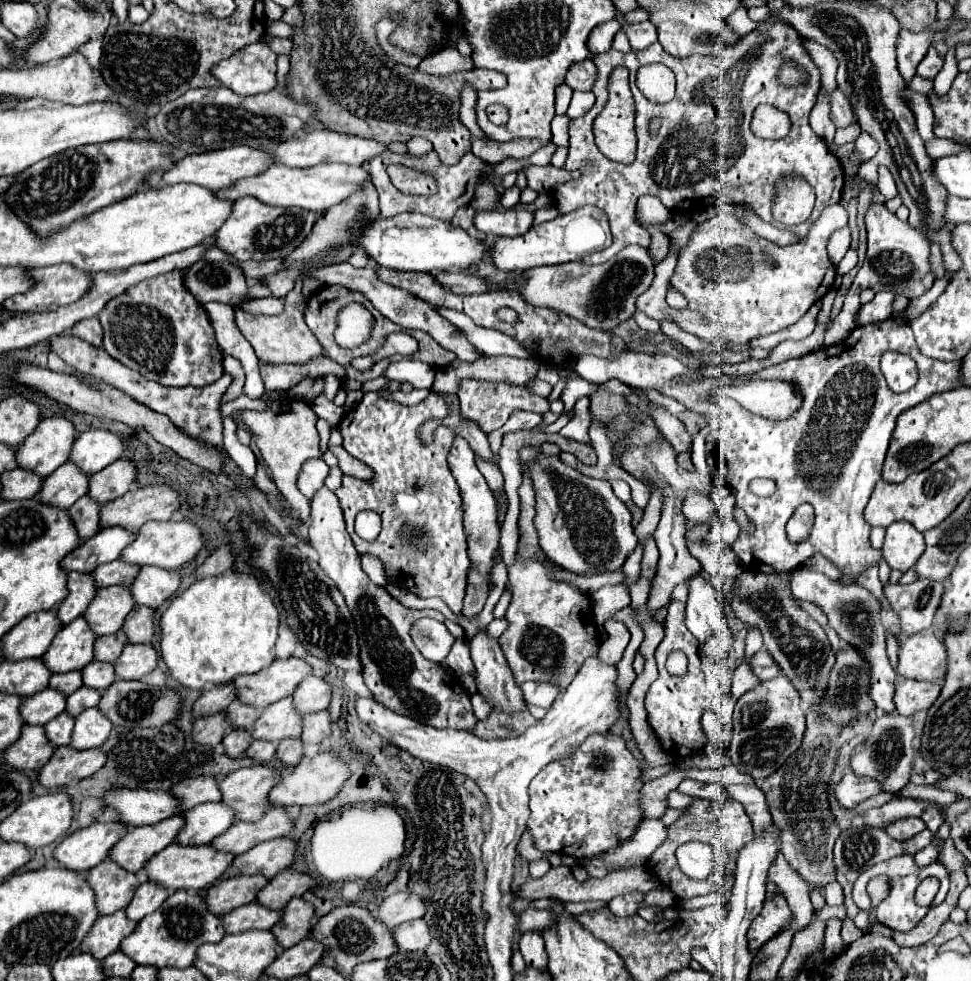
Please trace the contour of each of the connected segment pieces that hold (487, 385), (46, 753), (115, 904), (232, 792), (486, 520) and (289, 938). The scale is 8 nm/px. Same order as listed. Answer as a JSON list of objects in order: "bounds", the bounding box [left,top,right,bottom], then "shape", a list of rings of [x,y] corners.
[{"bounds":[460,378,548,433],"shape":[[[468,378],[462,381],[460,391],[460,413],[464,419],[476,423],[484,433],[490,433],[494,429],[500,429],[512,411],[516,409],[526,409],[534,413],[546,413],[548,411],[548,401],[544,397],[534,395],[526,385],[510,385],[510,383],[492,383],[492,381],[480,381],[480,379]]]},{"bounds":[4,725,56,769],"shape":[[[24,725],[20,739],[4,751],[4,761],[16,769],[42,769],[56,747],[48,741],[44,727]]]},{"bounds":[88,859,140,915],"shape":[[[110,859],[90,869],[88,883],[96,893],[100,915],[110,915],[126,909],[140,885],[134,873],[122,869]]]},{"bounds":[220,765,280,821],"shape":[[[252,765],[220,781],[222,801],[234,809],[236,821],[260,821],[270,809],[268,793],[280,781],[280,771],[270,765]]]},{"bounds":[448,435,500,619],"shape":[[[456,435],[454,445],[450,449],[448,455],[448,463],[450,463],[450,471],[460,487],[460,495],[464,501],[464,527],[466,527],[466,541],[468,541],[468,557],[470,557],[470,571],[468,571],[468,581],[466,581],[466,595],[464,595],[464,603],[462,603],[462,615],[472,619],[476,617],[482,607],[484,601],[488,597],[488,587],[490,587],[490,569],[492,569],[492,557],[494,551],[498,549],[498,541],[500,541],[500,527],[496,523],[498,517],[498,507],[496,507],[496,499],[492,495],[492,491],[486,485],[484,475],[480,473],[480,469],[476,467],[474,461],[474,451],[470,449],[468,441],[460,435]]]},{"bounds":[272,899,314,949],"shape":[[[292,899],[284,907],[284,917],[278,925],[274,925],[272,933],[276,935],[282,949],[288,949],[310,935],[314,917],[314,905],[304,899]]]}]

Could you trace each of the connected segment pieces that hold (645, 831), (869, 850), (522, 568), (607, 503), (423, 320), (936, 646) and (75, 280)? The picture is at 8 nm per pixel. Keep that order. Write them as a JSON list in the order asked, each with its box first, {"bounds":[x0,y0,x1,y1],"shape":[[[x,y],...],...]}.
[{"bounds":[602,819,668,869],"shape":[[[644,819],[640,823],[640,829],[626,845],[604,853],[602,859],[618,869],[642,865],[666,841],[666,837],[668,833],[660,819]]]},{"bounds":[834,827,932,919],"shape":[[[850,827],[846,831],[840,833],[836,845],[834,845],[834,867],[836,867],[836,879],[838,883],[842,885],[844,889],[844,895],[846,895],[846,907],[848,907],[848,917],[854,919],[856,913],[860,911],[854,901],[852,901],[852,887],[854,887],[854,881],[858,879],[860,873],[864,873],[868,867],[880,863],[880,861],[888,861],[890,857],[894,855],[902,855],[902,853],[918,853],[922,847],[926,847],[930,843],[932,835],[928,829],[924,829],[922,833],[918,833],[918,837],[912,837],[910,841],[894,841],[892,837],[888,837],[888,833],[884,829],[870,829],[870,827]]]},{"bounds":[498,551,598,685],"shape":[[[516,551],[514,565],[508,567],[512,603],[506,611],[508,629],[498,639],[498,643],[520,685],[526,681],[558,681],[558,685],[570,685],[570,681],[582,667],[582,661],[590,657],[590,653],[598,651],[598,631],[596,631],[596,625],[592,623],[592,609],[590,609],[588,595],[584,595],[572,583],[556,581],[552,573],[554,573],[554,567],[546,567],[538,559],[524,559],[520,557],[518,551]]]},{"bounds":[524,451,638,575],"shape":[[[538,451],[536,461],[524,463],[536,493],[534,527],[542,551],[564,569],[578,575],[622,569],[638,539],[630,525],[628,507],[614,495],[608,481],[592,479],[568,467],[558,455]]]},{"bounds":[310,263,480,361],"shape":[[[336,263],[336,265],[328,265],[328,267],[322,267],[322,269],[310,271],[310,277],[320,279],[326,285],[342,285],[346,289],[360,291],[368,301],[372,301],[372,305],[386,319],[390,319],[390,321],[394,321],[394,323],[398,323],[402,327],[408,327],[408,329],[422,329],[422,331],[426,331],[428,335],[432,335],[434,341],[438,341],[444,349],[454,351],[458,355],[458,359],[462,359],[462,361],[476,361],[480,357],[480,353],[472,347],[472,343],[450,321],[446,321],[432,305],[428,305],[426,301],[418,299],[416,295],[412,295],[412,293],[408,293],[404,289],[398,289],[394,285],[388,285],[388,283],[380,281],[378,279],[378,271],[374,269],[374,265],[366,265],[364,269],[356,269],[350,263]]]},{"bounds":[896,629,946,683],"shape":[[[932,629],[918,631],[902,639],[896,671],[904,679],[938,683],[946,675],[946,647]]]},{"bounds":[2,265,92,313],"shape":[[[54,265],[54,267],[42,267],[42,269],[30,269],[30,279],[34,279],[34,287],[26,293],[14,295],[2,303],[4,311],[12,313],[28,313],[28,311],[54,311],[62,305],[68,305],[70,301],[78,301],[82,293],[90,287],[92,275],[90,273],[78,273],[72,265]]]}]

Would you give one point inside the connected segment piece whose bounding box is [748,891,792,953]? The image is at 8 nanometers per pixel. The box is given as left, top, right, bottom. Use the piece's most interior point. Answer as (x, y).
(775, 915)

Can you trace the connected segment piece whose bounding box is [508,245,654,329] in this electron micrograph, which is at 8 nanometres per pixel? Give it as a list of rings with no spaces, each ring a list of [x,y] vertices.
[[[630,245],[602,265],[582,265],[582,261],[576,261],[524,271],[524,277],[508,289],[522,293],[532,305],[564,311],[566,315],[582,321],[588,327],[614,329],[634,315],[634,301],[650,287],[652,279],[654,265],[648,251],[638,245]]]

